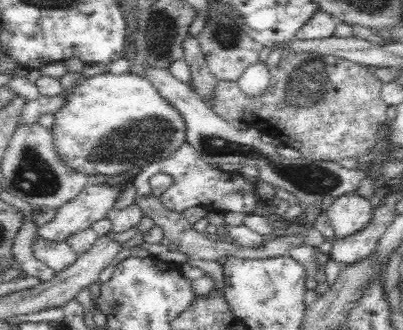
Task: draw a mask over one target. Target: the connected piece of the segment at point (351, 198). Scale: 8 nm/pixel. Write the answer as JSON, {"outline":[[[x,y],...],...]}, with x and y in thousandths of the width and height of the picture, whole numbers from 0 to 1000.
{"outline":[[[881,579],[834,597],[809,633],[811,658],[839,724],[861,721],[903,694],[926,658],[916,606]]]}

